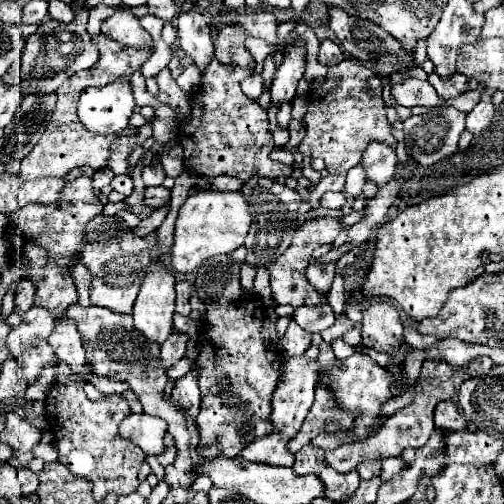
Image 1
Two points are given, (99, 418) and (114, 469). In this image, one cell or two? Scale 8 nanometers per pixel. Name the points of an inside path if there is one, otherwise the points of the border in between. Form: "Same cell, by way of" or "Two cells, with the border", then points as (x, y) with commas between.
Same cell, by way of (104, 443)

